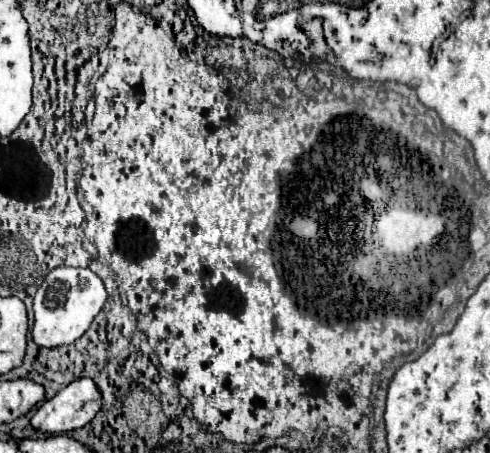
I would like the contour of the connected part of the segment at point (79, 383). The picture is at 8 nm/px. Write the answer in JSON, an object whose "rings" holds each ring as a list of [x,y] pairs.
{"rings":[[[78,378],[46,400],[32,416],[32,428],[44,434],[64,434],[86,426],[100,410],[102,396],[90,378]]]}

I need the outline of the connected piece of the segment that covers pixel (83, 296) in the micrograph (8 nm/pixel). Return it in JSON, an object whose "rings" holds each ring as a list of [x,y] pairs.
{"rings":[[[54,268],[34,296],[32,340],[40,348],[58,348],[76,342],[102,310],[106,296],[102,280],[90,268]]]}

